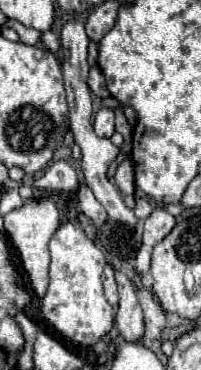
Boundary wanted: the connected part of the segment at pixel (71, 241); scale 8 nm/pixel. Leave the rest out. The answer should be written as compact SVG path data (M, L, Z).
M63 222L51 238L49 286L41 298L43 316L69 340L81 346L93 346L109 334L113 326L113 308L103 296L103 266L105 256L95 242L73 222Z

